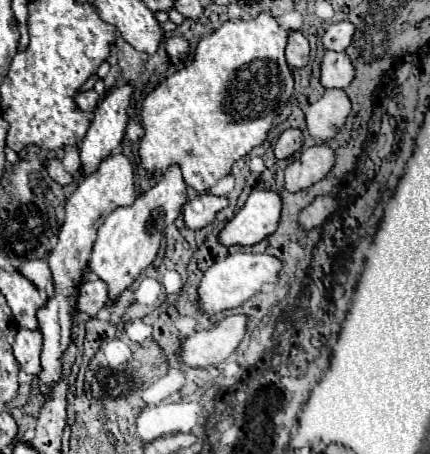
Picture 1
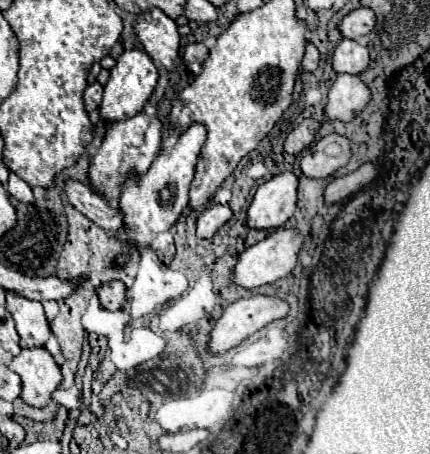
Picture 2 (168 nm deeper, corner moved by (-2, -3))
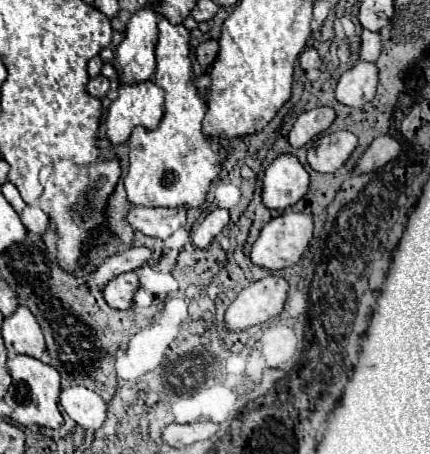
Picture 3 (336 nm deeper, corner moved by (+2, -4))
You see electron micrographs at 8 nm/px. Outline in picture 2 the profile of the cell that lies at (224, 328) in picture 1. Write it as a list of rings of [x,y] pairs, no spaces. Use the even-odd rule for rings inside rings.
[[[248,297],[226,307],[214,329],[210,331],[208,353],[218,355],[238,347],[246,337],[262,329],[274,319],[282,319],[288,313],[288,303],[276,297]]]

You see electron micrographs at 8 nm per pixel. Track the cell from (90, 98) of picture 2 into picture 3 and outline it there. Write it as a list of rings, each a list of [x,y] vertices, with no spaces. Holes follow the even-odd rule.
[[[100,74],[100,76],[96,76],[96,78],[92,78],[92,80],[88,82],[88,92],[90,92],[94,98],[104,98],[108,86],[110,86],[108,78]]]

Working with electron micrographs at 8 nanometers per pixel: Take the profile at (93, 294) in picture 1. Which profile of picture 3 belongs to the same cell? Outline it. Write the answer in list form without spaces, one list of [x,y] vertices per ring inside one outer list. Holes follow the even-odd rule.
[[[126,272],[106,284],[104,298],[106,298],[108,306],[118,308],[118,310],[126,310],[132,306],[132,298],[138,288],[140,288],[138,272]]]

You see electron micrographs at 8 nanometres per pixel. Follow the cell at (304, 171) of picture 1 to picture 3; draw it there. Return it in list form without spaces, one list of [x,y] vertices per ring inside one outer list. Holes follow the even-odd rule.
[[[336,130],[336,132],[322,134],[314,144],[316,146],[308,150],[308,162],[310,162],[310,166],[314,170],[318,170],[318,172],[336,172],[340,166],[344,166],[344,162],[350,158],[354,148],[358,146],[358,138],[352,132],[348,132],[348,130]]]

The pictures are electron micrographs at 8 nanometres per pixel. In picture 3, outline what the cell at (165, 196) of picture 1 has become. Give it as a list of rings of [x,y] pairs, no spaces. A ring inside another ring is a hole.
[[[162,18],[158,22],[158,30],[160,30],[160,34],[158,34],[160,40],[156,46],[158,66],[156,66],[154,78],[166,92],[164,116],[162,116],[160,124],[152,130],[148,130],[148,128],[134,128],[132,130],[132,136],[128,140],[130,168],[128,168],[128,176],[124,180],[124,186],[128,192],[128,200],[136,206],[190,206],[190,208],[198,208],[206,200],[206,194],[208,194],[212,180],[220,174],[222,162],[226,160],[228,152],[226,152],[224,142],[218,142],[218,140],[206,136],[204,128],[202,128],[204,114],[206,114],[208,106],[206,106],[206,100],[198,94],[196,86],[192,84],[194,82],[194,68],[190,62],[190,30],[186,30],[182,24],[174,26],[166,18]]]

